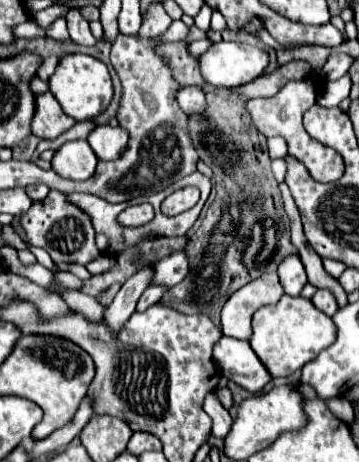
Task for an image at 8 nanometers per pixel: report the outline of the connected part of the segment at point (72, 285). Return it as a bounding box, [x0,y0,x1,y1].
[48,271,84,295]

